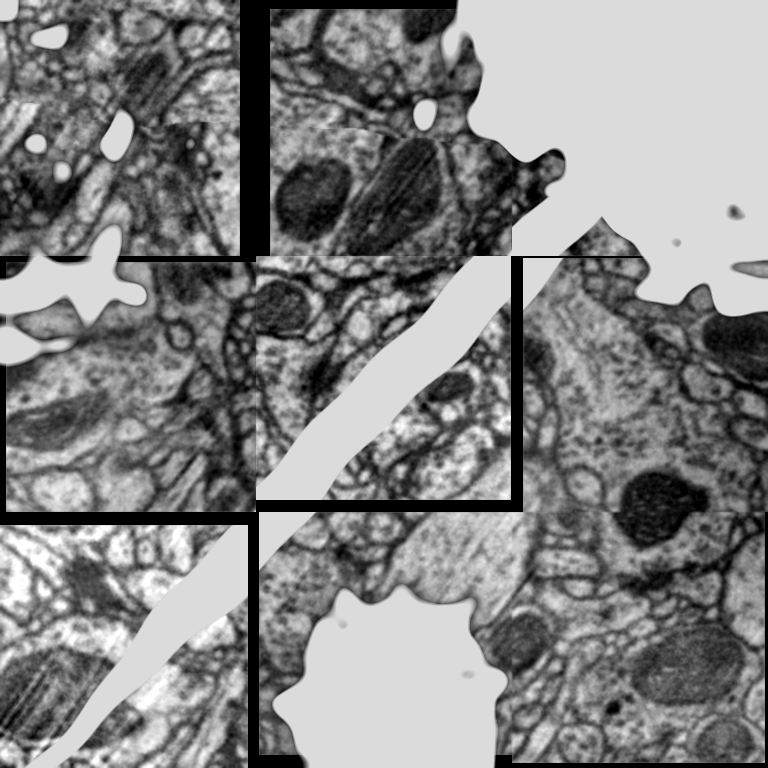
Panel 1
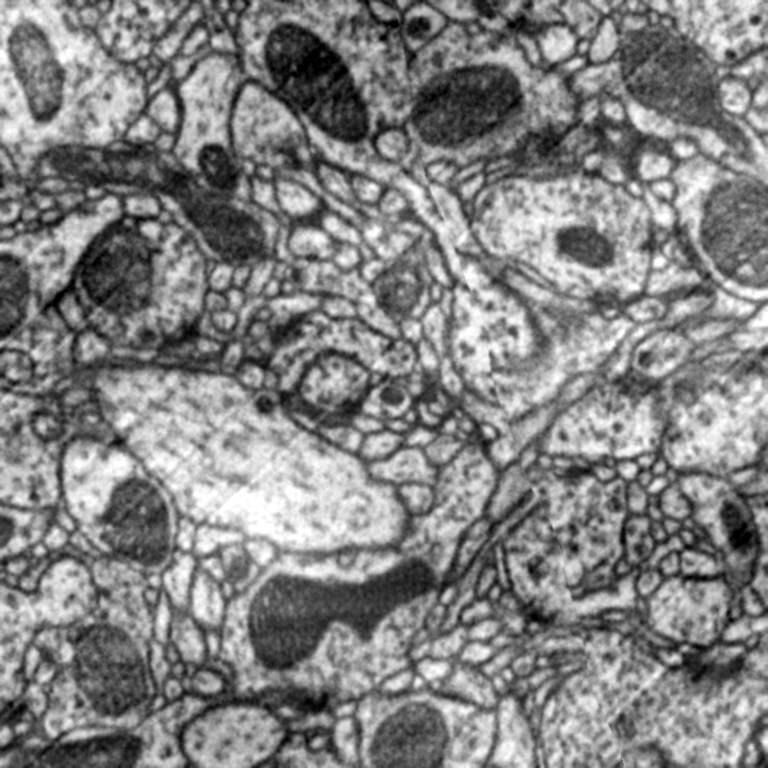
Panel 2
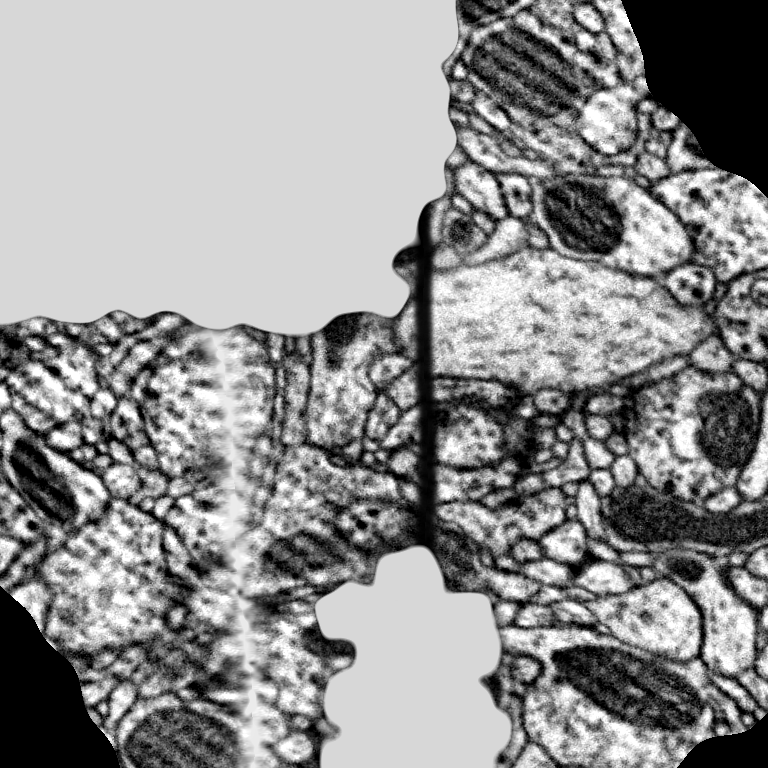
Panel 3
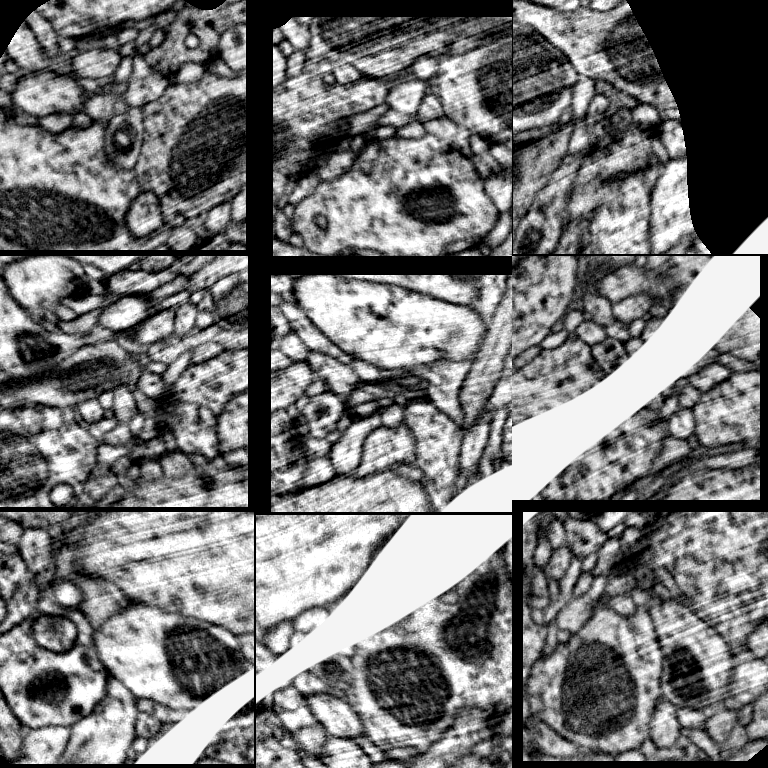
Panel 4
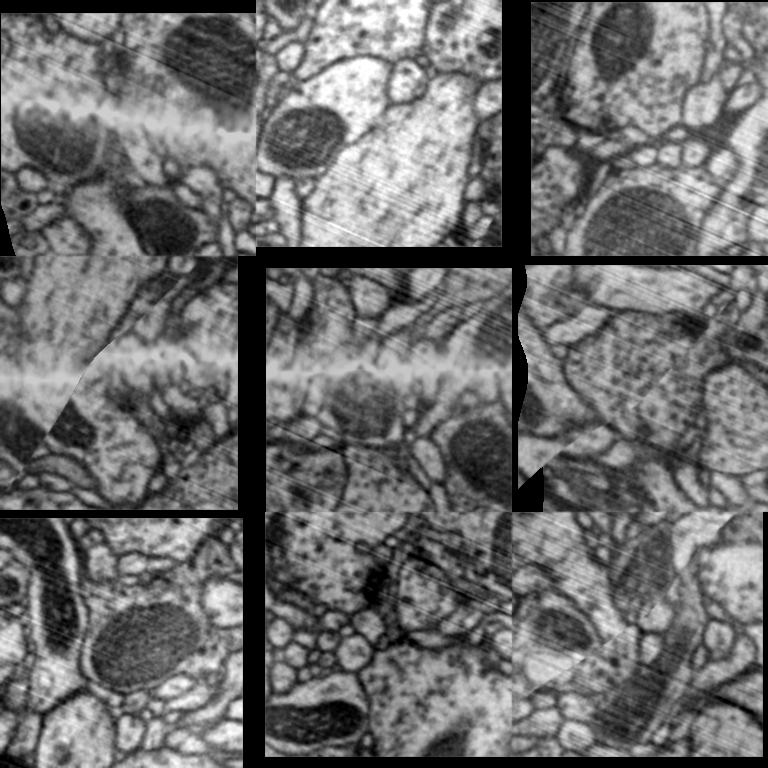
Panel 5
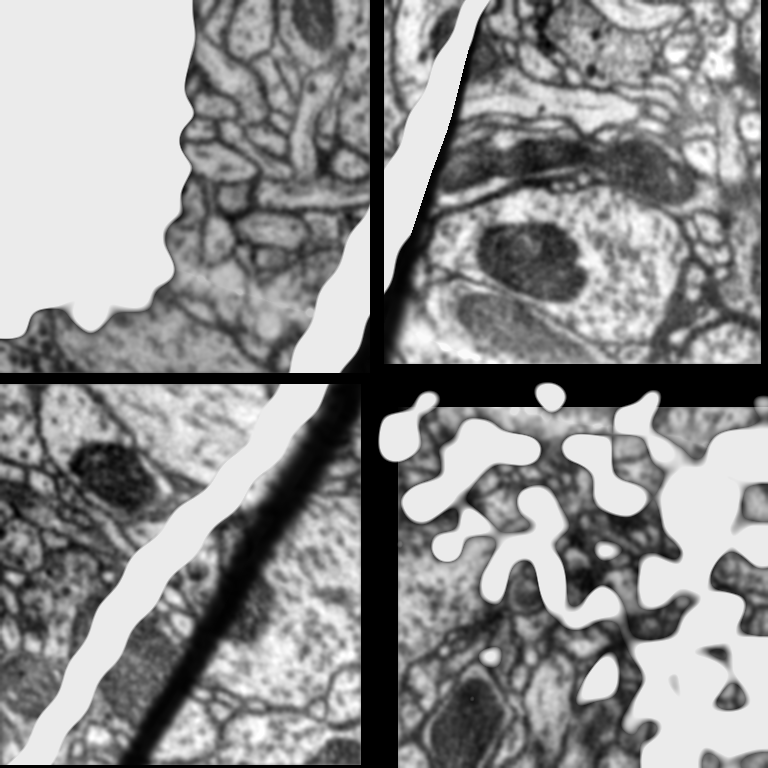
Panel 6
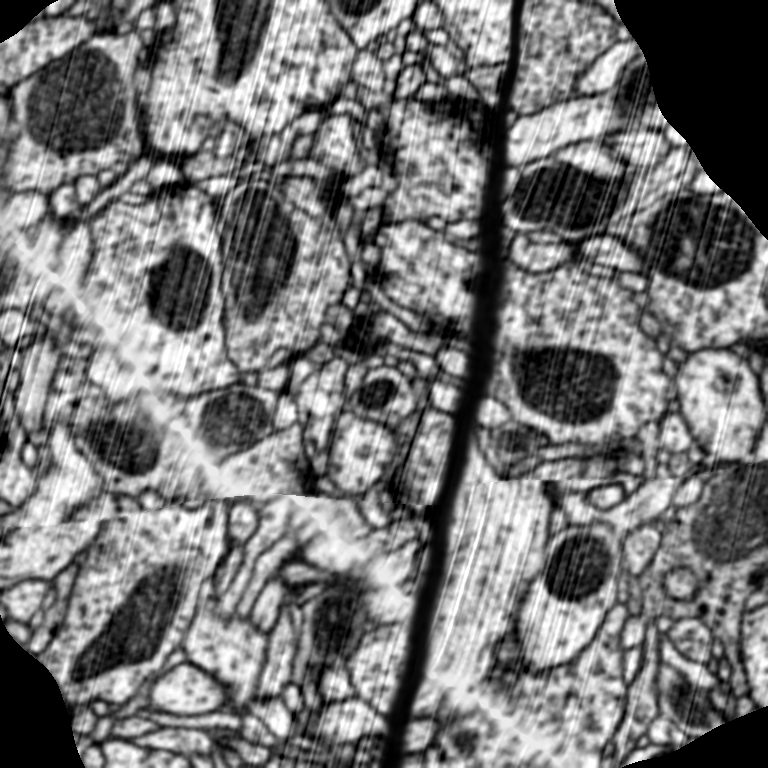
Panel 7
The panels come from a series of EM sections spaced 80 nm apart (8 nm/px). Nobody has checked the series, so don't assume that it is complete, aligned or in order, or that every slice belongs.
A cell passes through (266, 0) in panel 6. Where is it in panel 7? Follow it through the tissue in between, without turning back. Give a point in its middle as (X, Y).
(187, 690)

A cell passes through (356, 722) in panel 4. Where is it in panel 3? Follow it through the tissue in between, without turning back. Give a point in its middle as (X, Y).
(478, 184)

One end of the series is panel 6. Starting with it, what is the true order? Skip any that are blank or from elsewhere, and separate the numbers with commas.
6, 1, 7, 5, 3, 2, 4

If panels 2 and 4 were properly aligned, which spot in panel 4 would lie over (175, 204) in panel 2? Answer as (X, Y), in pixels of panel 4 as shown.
(12, 388)

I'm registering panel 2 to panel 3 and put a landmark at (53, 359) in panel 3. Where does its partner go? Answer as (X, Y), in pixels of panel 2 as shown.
(667, 640)

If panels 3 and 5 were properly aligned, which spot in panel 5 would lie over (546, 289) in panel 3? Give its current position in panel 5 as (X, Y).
(344, 208)

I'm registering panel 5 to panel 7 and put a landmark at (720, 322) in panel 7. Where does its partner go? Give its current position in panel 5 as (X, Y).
(57, 50)

